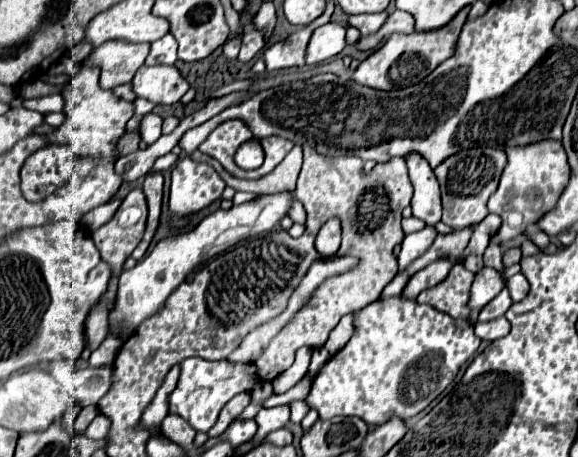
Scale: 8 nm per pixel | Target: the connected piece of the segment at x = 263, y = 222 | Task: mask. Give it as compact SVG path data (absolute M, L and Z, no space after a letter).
M278 193L278 195L262 195L254 201L248 201L244 205L234 205L228 211L214 211L208 217L204 217L198 227L194 227L188 233L178 233L172 237L166 237L160 241L152 253L148 253L142 261L138 261L132 269L122 271L118 281L118 293L116 293L116 305L110 313L110 325L112 327L124 327L128 333L132 333L146 317L154 315L162 309L168 295L206 259L216 257L218 253L230 249L240 239L268 233L272 231L282 217L288 213L292 193Z

